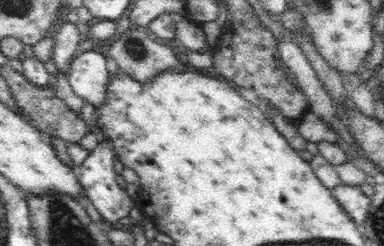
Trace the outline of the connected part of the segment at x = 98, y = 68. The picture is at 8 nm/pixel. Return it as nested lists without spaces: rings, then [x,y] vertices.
[[[89,50],[72,59],[68,78],[74,94],[96,107],[104,102],[108,75],[105,55]]]

